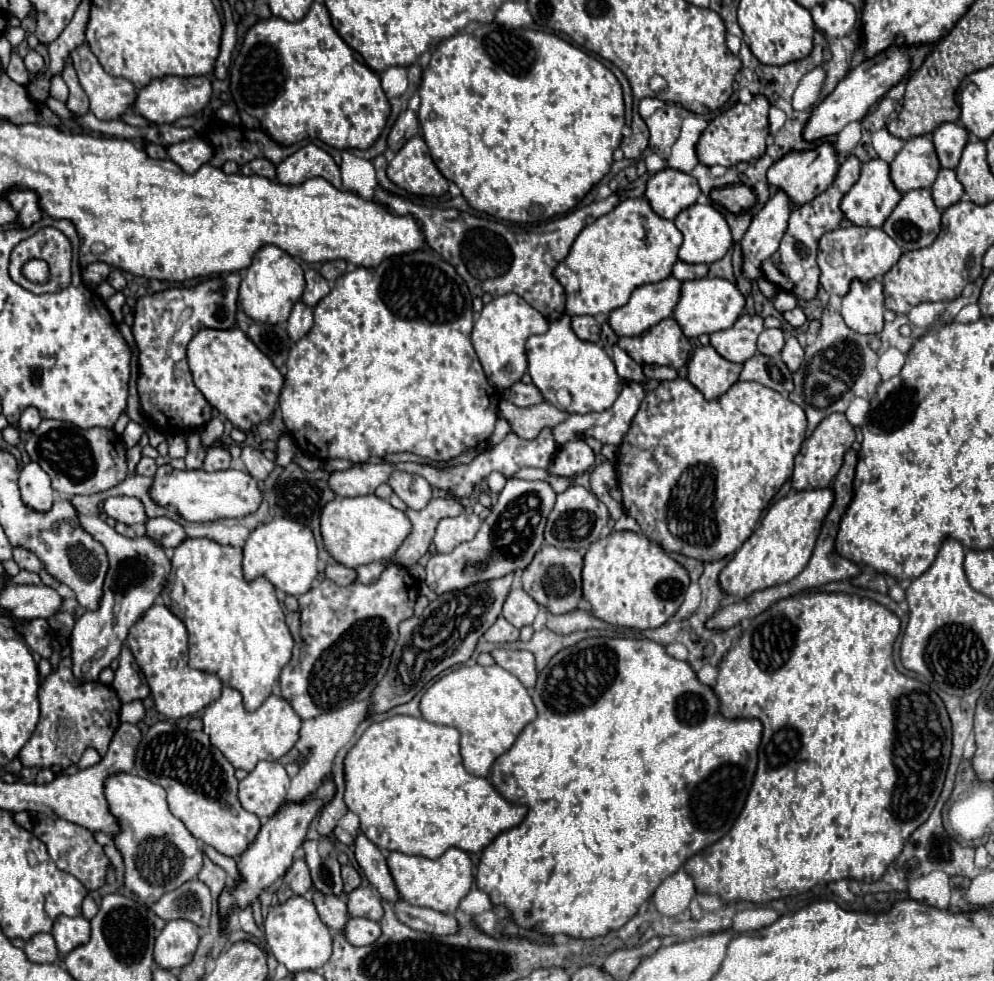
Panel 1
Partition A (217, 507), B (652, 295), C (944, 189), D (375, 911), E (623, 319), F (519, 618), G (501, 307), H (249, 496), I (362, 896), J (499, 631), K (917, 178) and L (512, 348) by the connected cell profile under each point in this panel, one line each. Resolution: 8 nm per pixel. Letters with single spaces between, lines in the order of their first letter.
A H
B E
C
D I
F
G L
J
K

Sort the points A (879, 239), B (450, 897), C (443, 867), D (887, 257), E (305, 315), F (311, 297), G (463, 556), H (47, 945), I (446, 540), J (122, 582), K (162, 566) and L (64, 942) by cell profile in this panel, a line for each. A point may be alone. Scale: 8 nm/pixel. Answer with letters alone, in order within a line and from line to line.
A D
B C
E
F
G
H
I
J K
L

